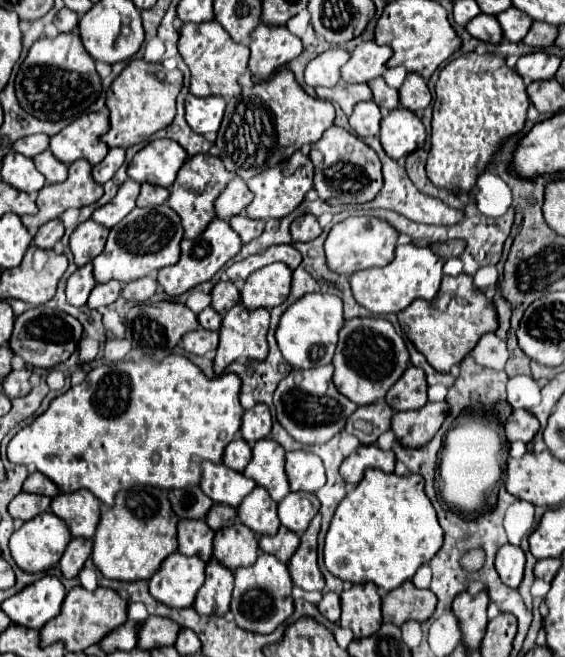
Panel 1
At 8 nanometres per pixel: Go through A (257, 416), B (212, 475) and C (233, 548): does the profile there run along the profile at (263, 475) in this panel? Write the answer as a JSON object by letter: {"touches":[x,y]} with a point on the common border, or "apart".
{"A":{"touches":[260,439]},"B":{"touches":[250,477]},"C":"apart"}

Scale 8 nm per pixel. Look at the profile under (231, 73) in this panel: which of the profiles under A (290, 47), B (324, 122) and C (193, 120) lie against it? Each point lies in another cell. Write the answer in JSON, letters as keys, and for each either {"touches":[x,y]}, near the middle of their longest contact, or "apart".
{"A":{"touches":[249,56]},"B":{"touches":[235,96]},"C":{"touches":[207,96]}}

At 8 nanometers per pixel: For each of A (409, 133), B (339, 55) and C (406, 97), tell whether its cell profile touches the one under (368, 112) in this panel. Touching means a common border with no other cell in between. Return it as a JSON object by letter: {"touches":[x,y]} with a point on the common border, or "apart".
{"A":{"touches":[379,124]},"B":"apart","C":"apart"}

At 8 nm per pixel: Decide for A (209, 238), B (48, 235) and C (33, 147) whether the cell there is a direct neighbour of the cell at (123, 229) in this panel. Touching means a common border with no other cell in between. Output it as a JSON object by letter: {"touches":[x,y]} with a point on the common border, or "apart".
{"A":{"touches":[176,262]},"B":"apart","C":"apart"}

